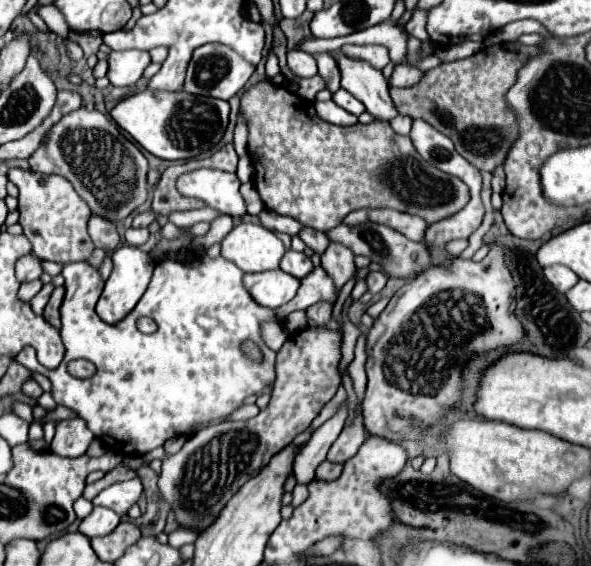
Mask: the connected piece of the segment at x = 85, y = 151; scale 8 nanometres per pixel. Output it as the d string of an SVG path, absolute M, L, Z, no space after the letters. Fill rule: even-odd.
M79 108L63 116L45 136L41 148L29 158L29 166L33 172L67 178L91 212L113 224L125 220L149 194L147 158L131 140L121 136L111 118L97 110L89 112L87 108Z

